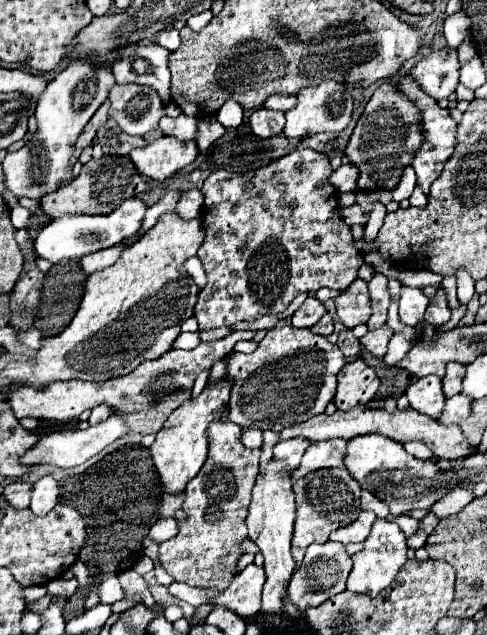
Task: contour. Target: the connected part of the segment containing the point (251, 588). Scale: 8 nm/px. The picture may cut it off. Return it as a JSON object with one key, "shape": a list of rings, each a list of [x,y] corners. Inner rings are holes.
{"shape":[[[251,563],[233,577],[233,581],[225,591],[207,587],[199,589],[199,587],[189,587],[185,583],[171,583],[169,593],[181,601],[187,601],[193,607],[209,603],[211,607],[225,607],[237,613],[239,617],[249,619],[259,613],[263,583],[265,583],[265,571],[255,563]]]}

